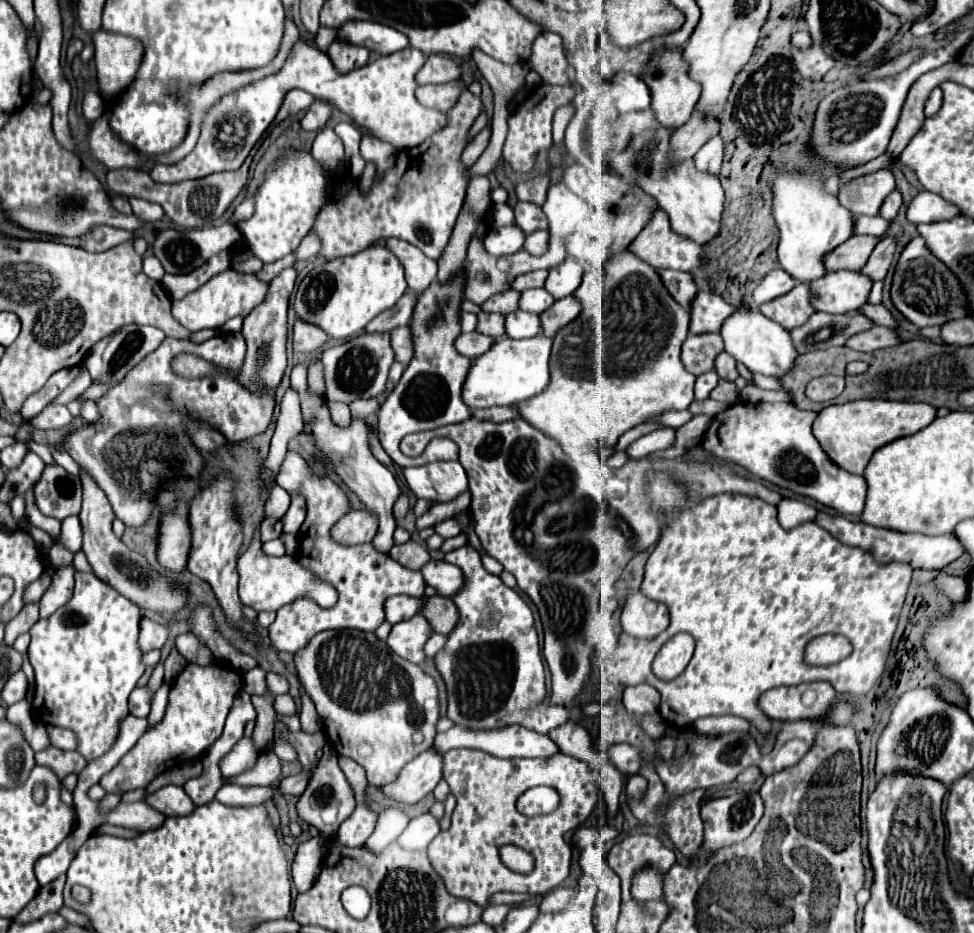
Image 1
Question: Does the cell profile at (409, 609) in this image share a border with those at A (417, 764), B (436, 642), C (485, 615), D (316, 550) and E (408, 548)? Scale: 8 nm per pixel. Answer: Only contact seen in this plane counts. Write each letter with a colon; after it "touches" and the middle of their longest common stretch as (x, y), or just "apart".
A: apart
B: apart
C: apart
D: touches (397, 595)
E: apart

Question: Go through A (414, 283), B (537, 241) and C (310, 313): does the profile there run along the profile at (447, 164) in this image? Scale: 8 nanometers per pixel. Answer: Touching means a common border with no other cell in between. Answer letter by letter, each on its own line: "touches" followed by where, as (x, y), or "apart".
A: touches (411, 244)
B: apart
C: touches (353, 253)

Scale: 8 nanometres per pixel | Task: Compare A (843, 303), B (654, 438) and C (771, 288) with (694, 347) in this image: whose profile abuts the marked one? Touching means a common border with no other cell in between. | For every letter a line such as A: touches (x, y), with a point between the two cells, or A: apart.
A: apart
B: apart
C: apart

